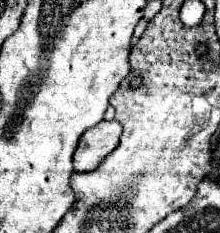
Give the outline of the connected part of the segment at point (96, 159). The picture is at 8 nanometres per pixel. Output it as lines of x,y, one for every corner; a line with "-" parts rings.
103,120
95,128
87,130
81,136
73,156
75,172
87,172
91,168
97,168
99,162
117,148
119,138
121,138
121,124
117,120
111,122

